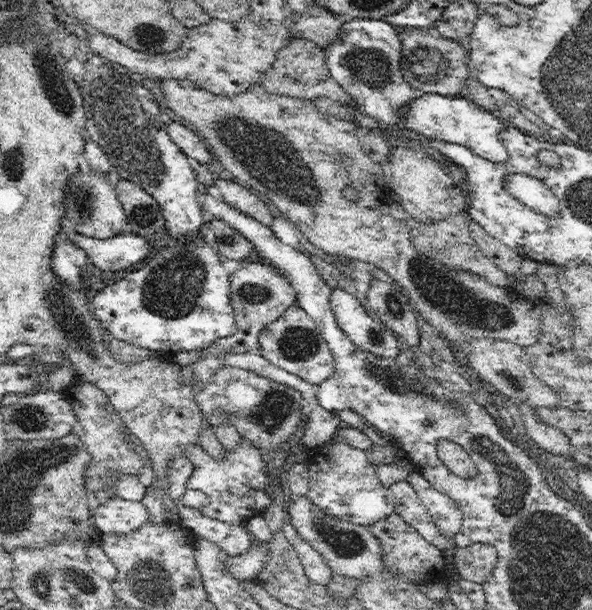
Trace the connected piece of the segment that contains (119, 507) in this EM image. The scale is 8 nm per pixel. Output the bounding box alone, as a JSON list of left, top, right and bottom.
[92,497,147,536]

